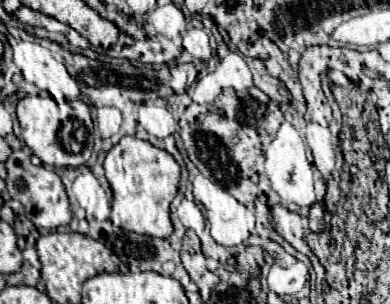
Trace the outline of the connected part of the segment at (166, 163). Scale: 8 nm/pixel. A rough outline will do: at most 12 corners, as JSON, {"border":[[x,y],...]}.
{"border":[[123,136],[103,166],[113,226],[171,236],[175,158]]}

